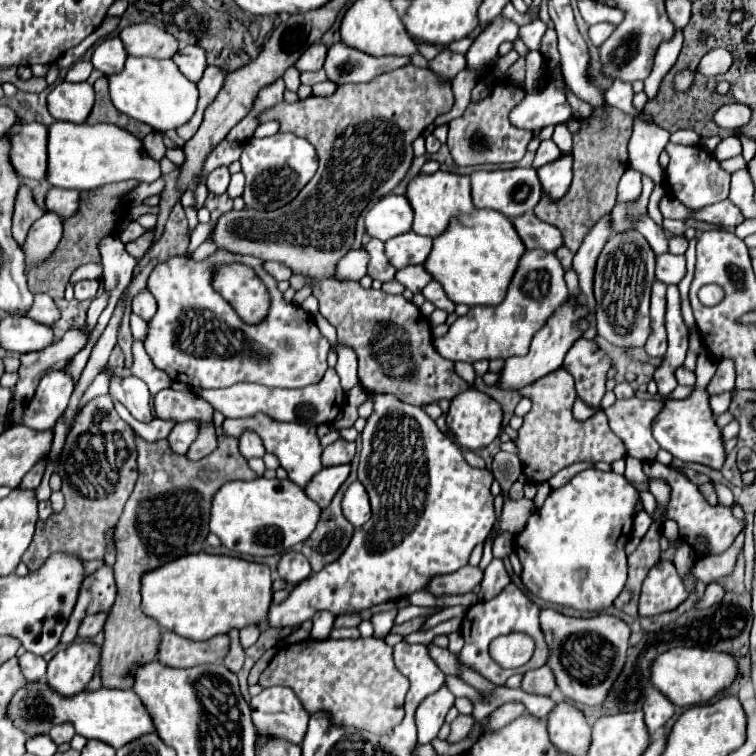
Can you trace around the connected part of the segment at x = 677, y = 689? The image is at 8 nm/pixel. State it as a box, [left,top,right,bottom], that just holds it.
[652,648,738,706]

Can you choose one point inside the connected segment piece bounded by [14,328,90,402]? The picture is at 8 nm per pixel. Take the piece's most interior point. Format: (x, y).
(54, 357)

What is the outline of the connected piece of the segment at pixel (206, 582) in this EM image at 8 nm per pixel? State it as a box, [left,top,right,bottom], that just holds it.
[142,554,272,640]

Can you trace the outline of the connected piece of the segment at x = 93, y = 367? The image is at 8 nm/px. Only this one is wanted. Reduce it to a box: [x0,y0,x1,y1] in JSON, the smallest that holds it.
[66,304,124,424]

